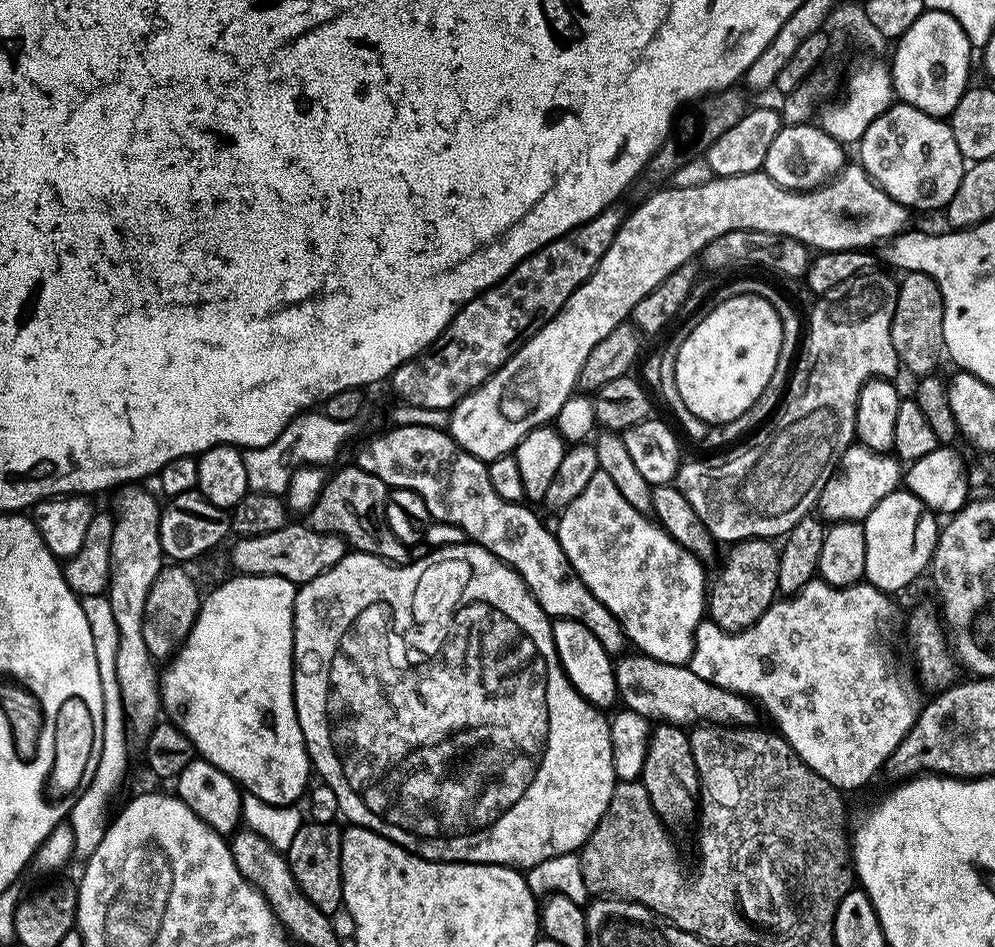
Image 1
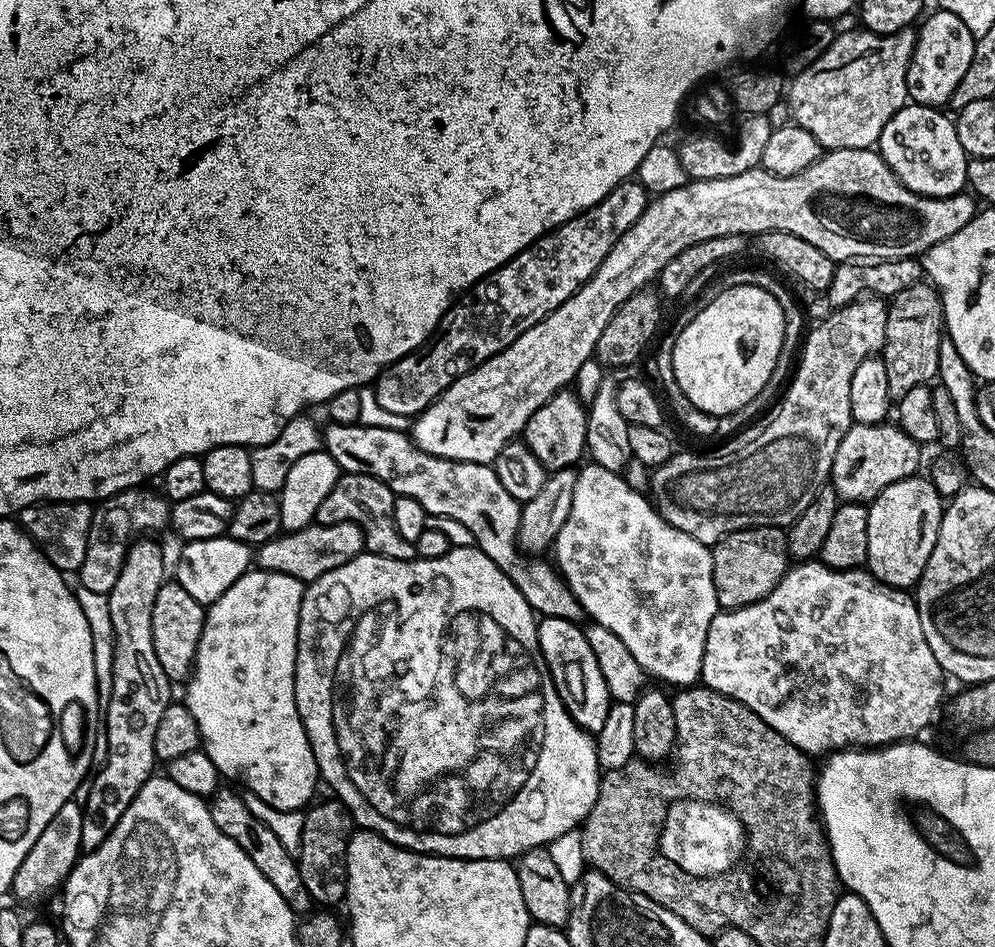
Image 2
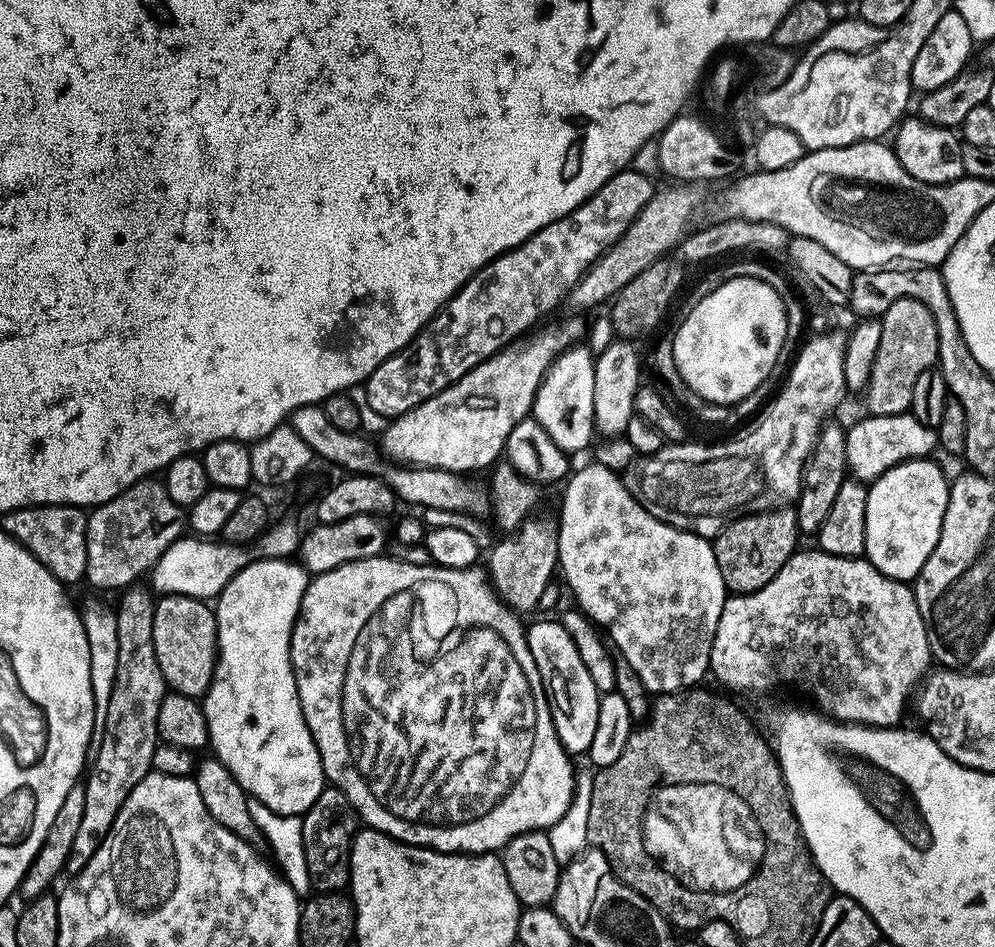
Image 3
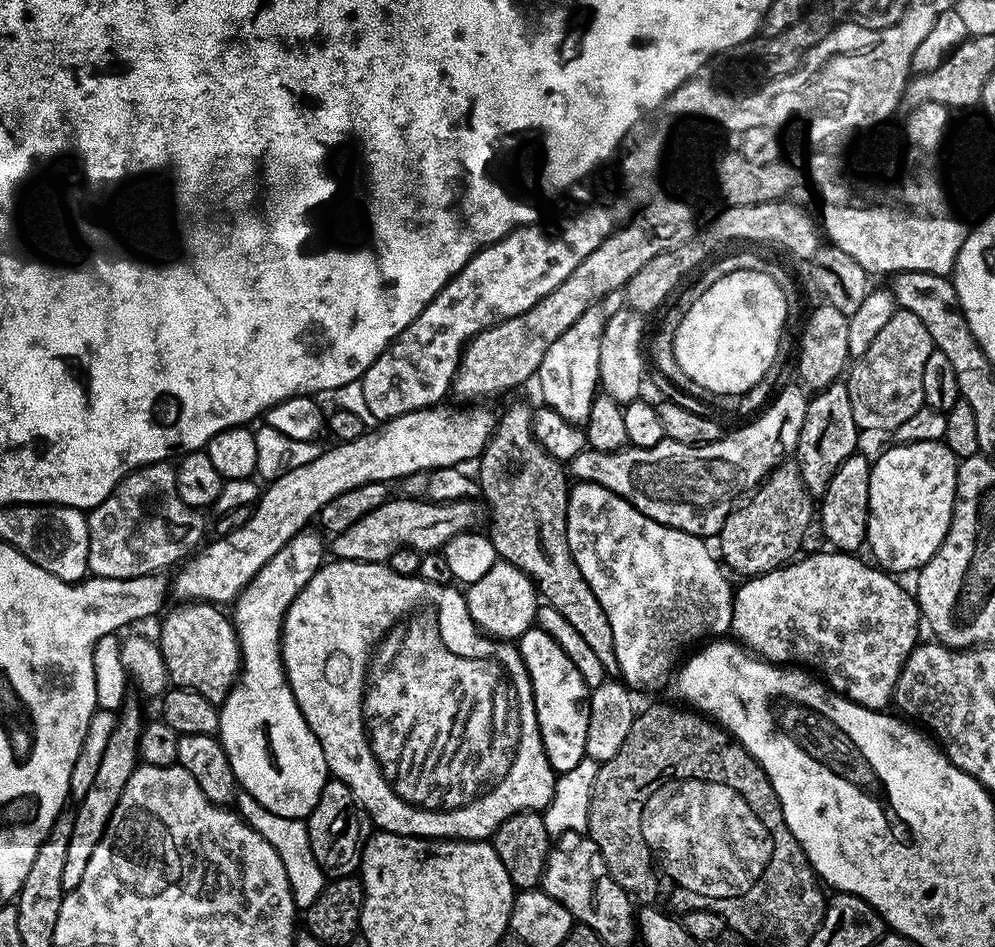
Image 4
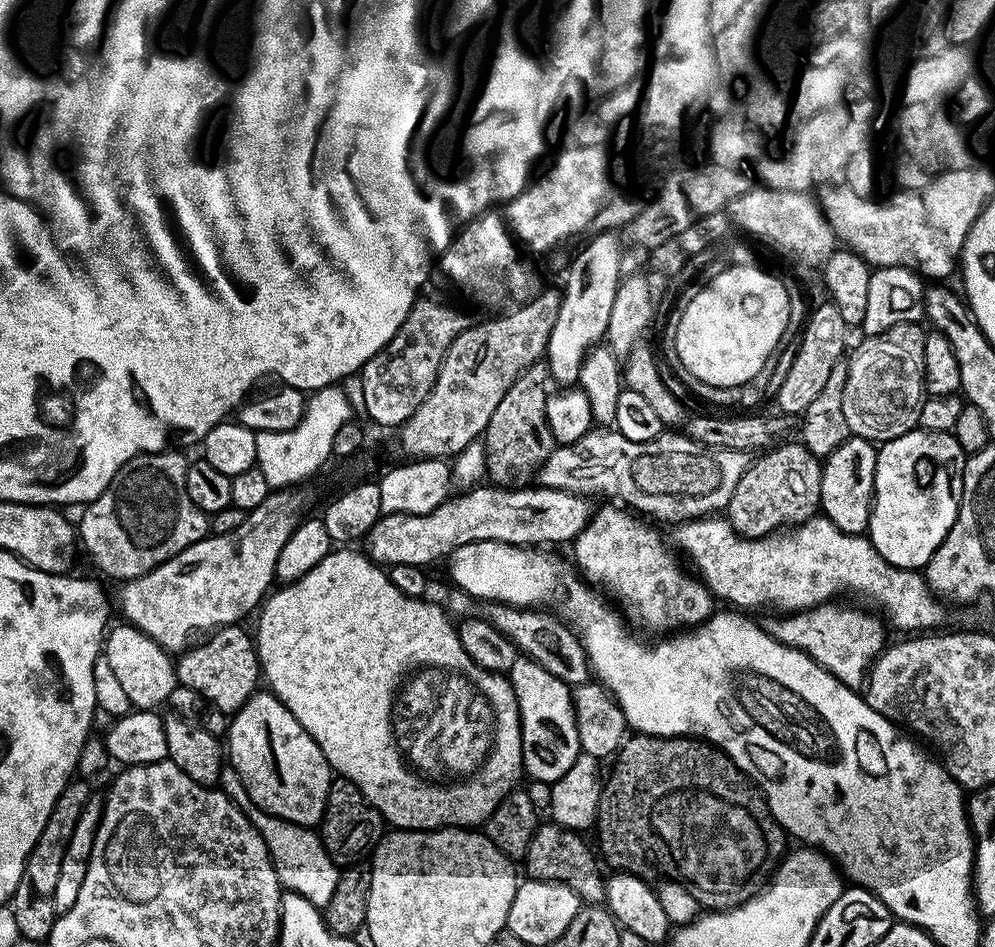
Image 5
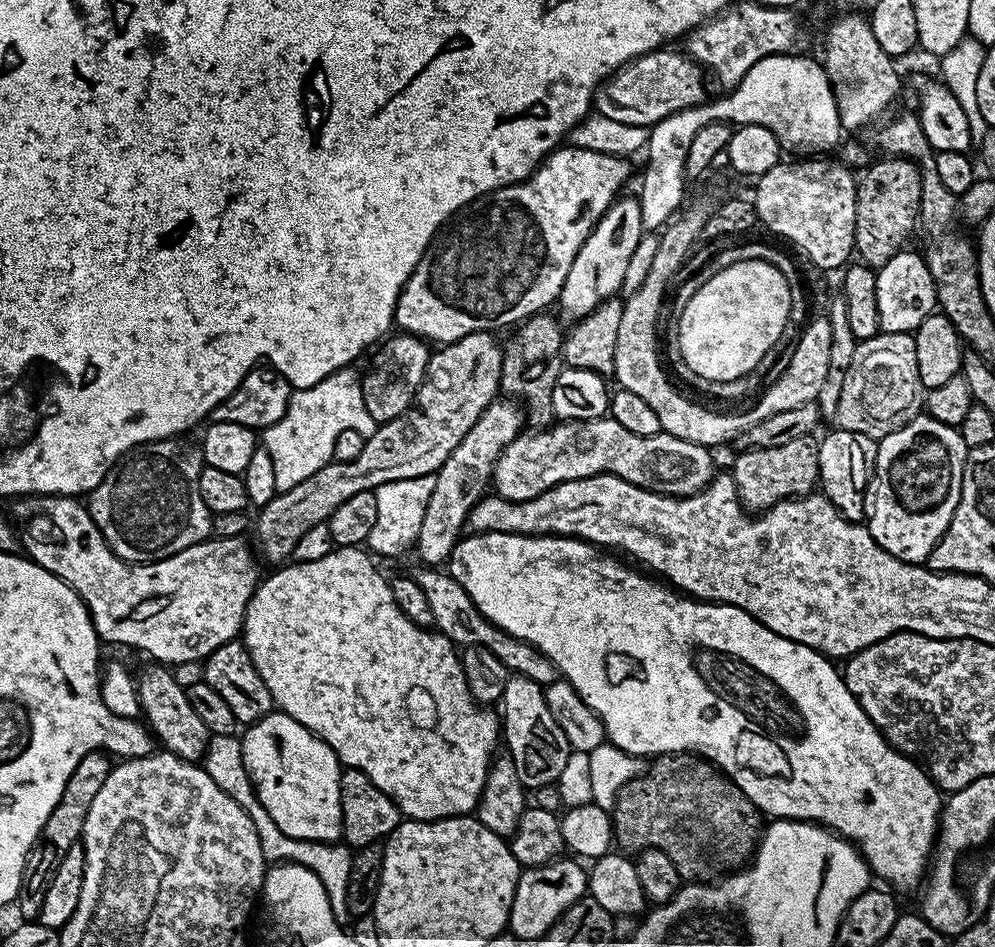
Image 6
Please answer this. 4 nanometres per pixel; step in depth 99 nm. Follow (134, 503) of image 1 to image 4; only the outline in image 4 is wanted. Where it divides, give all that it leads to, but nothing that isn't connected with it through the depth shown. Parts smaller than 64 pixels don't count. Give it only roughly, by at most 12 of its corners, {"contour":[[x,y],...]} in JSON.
{"contour":[[119,709],[94,782],[74,808],[62,886],[73,892],[138,766],[145,721]]}

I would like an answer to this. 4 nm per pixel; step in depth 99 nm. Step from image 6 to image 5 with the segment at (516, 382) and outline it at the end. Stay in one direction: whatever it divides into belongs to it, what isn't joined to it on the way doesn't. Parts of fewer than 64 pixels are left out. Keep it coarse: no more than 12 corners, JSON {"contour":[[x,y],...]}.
{"contour":[[547,363],[531,364],[490,414],[493,485],[527,485],[557,448]]}

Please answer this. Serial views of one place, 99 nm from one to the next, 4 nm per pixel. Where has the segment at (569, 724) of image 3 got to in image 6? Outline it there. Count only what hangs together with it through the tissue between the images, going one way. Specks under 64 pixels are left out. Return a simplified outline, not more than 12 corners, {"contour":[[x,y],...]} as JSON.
{"contour":[[509,675],[502,740],[525,789],[555,785],[570,749],[544,688]]}

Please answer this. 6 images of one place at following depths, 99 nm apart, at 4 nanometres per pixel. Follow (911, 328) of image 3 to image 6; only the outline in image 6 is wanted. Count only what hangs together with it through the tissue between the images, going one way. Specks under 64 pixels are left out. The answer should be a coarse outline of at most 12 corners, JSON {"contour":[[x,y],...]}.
{"contour":[[913,333],[857,343],[835,427],[879,442],[918,415]]}

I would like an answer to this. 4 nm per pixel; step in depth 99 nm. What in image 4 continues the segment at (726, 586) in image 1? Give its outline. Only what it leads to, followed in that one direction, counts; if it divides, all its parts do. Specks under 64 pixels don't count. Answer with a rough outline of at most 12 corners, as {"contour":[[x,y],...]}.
{"contour":[[795,463],[773,468],[718,533],[740,578],[801,551],[814,498]]}

